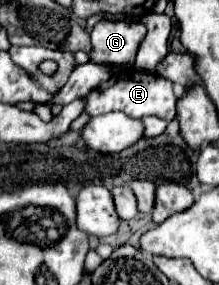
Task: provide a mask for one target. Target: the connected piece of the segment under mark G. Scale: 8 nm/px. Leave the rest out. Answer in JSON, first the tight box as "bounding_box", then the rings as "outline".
{"bounding_box":[89,21,147,63],"outline":[[[101,21],[91,31],[93,51],[89,57],[93,63],[135,63],[137,49],[146,33],[147,28],[140,21]]]}

